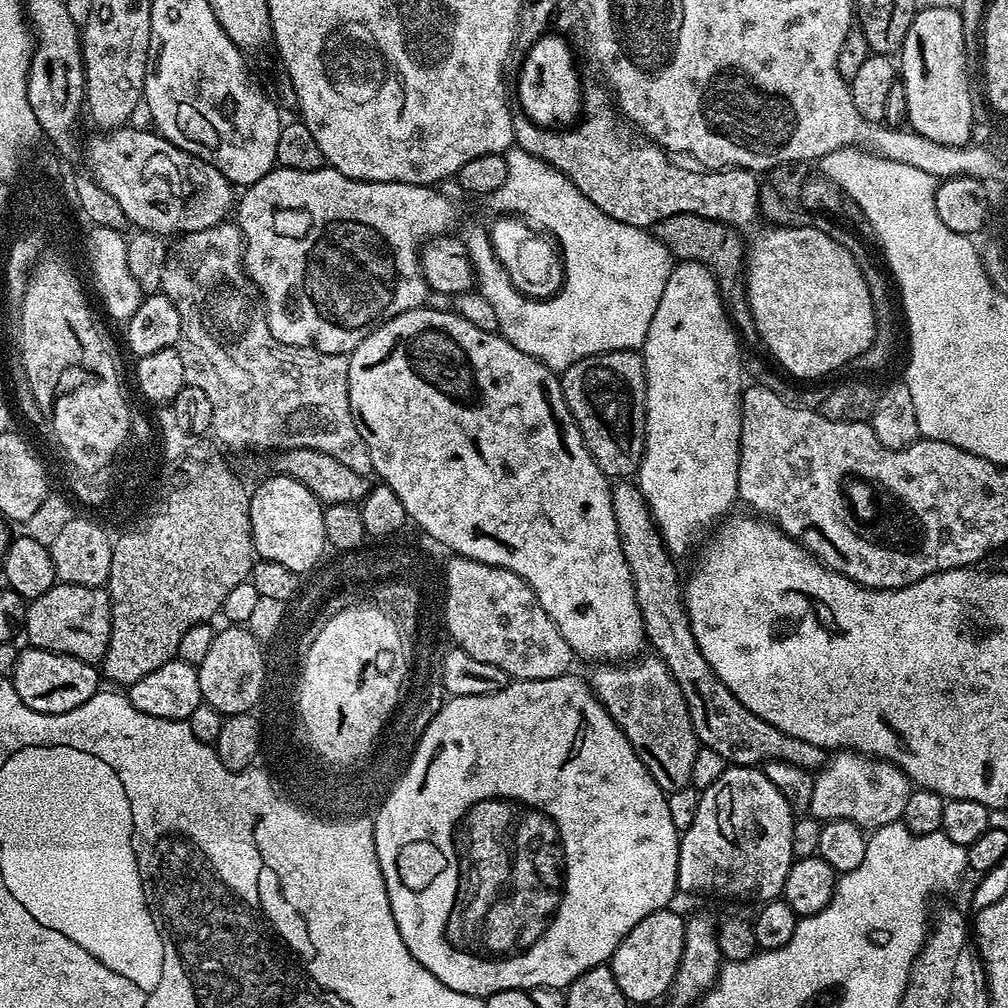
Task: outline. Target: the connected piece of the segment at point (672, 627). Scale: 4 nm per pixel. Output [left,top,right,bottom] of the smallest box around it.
[612,483,826,770]

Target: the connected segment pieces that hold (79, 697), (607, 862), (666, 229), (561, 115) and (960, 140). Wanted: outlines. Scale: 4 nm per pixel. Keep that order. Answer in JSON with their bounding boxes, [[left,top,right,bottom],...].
[[10,646,102,714],[374,675,681,998],[654,212,746,301],[514,34,580,129],[898,8,974,148]]

